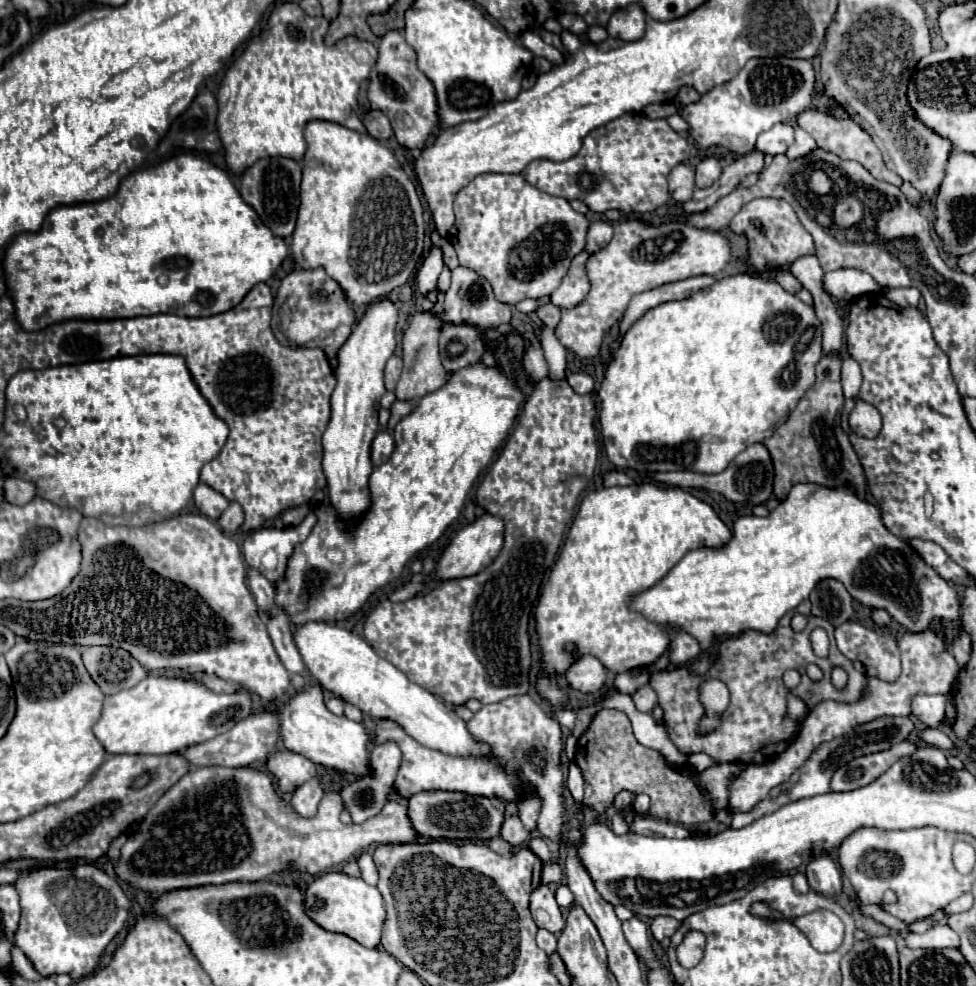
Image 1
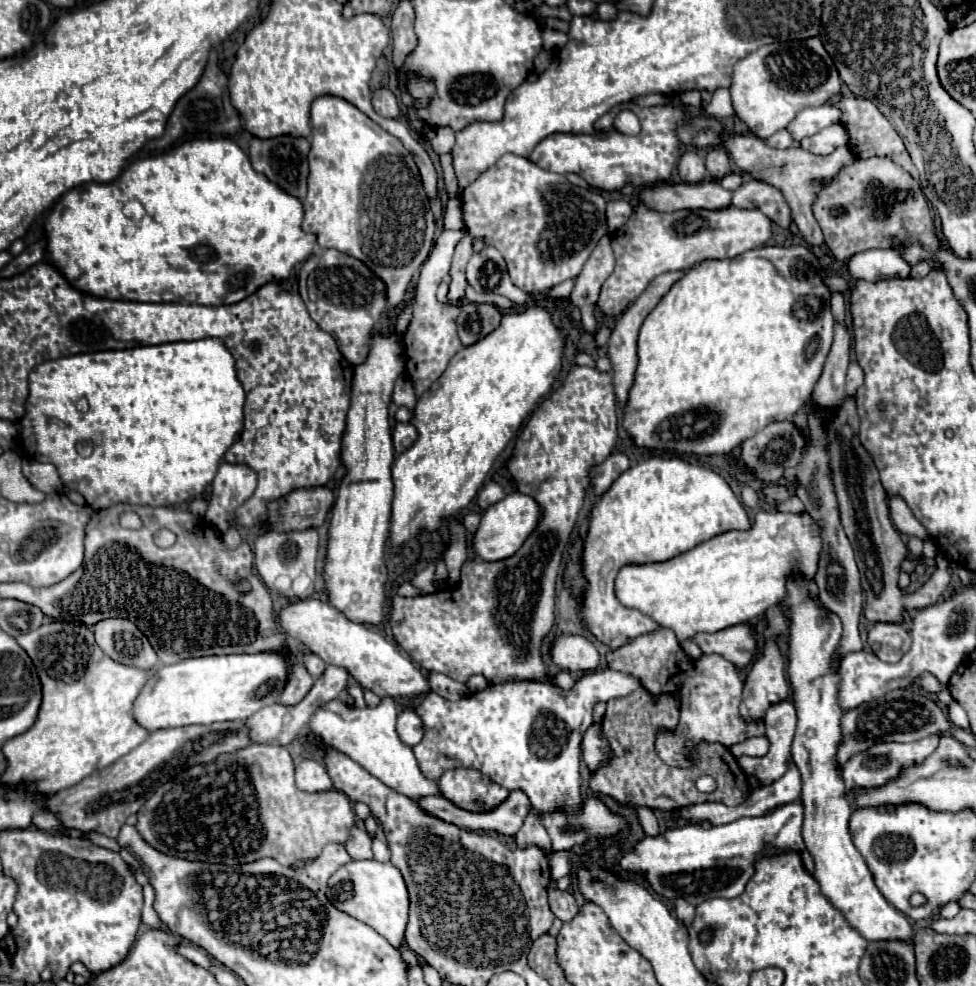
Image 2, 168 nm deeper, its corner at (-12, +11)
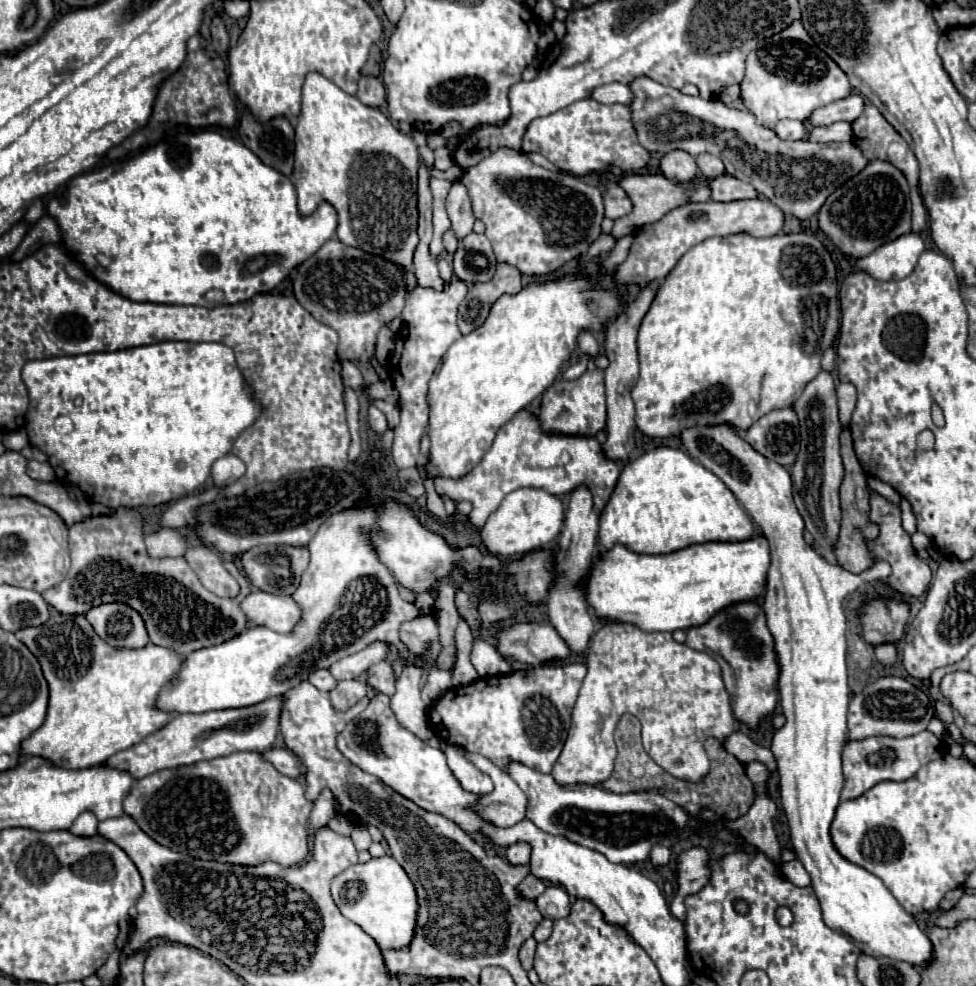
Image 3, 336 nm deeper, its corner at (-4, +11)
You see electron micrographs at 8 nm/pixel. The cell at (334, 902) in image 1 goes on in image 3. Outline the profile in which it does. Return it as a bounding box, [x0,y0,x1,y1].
[332,855,418,949]

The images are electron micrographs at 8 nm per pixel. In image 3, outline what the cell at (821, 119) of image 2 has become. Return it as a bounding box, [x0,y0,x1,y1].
[808,93,864,125]

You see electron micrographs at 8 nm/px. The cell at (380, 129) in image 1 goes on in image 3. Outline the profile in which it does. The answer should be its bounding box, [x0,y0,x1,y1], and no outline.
[356,75,386,107]

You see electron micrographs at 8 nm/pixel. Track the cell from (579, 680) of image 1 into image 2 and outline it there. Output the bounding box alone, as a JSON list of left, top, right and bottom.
[552,635,600,673]

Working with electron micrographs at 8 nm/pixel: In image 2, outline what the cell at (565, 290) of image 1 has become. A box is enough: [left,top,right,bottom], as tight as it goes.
[570,235,616,331]

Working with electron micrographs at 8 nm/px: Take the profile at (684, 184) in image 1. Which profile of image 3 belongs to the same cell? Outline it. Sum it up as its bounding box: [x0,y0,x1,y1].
[660,149,696,183]

